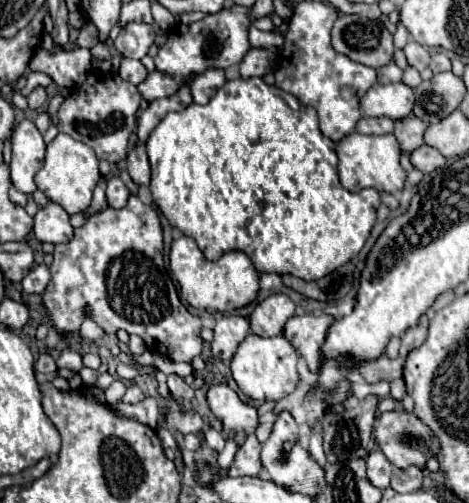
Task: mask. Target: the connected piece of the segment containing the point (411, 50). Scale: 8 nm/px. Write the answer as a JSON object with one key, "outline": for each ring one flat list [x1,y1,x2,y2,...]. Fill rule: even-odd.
{"outline":[[410,41,406,47,404,47,404,55,408,59,408,65,410,67,416,67,418,71,424,71,428,67,428,61,430,61,430,53,426,47,422,47,420,43,414,43]]}

